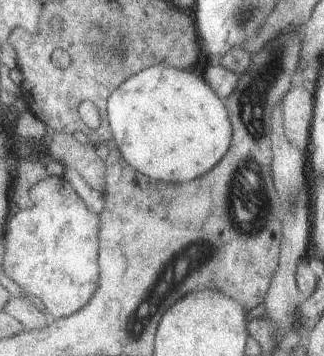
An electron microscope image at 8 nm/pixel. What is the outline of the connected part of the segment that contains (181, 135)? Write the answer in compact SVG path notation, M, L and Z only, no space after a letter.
M157 65L137 73L111 95L109 117L115 143L125 155L125 161L145 177L151 177L155 181L165 181L173 185L197 181L213 171L233 147L235 129L225 99L221 99L221 95L213 91L205 77L197 77L193 71Z

